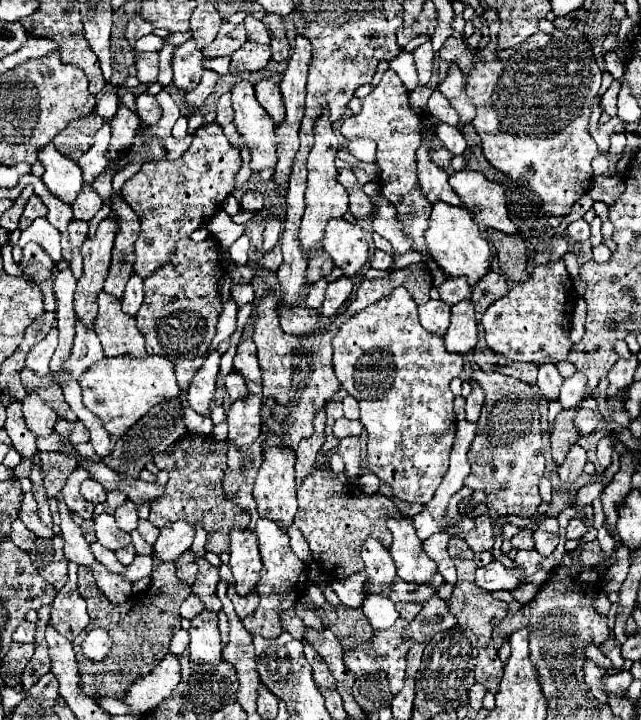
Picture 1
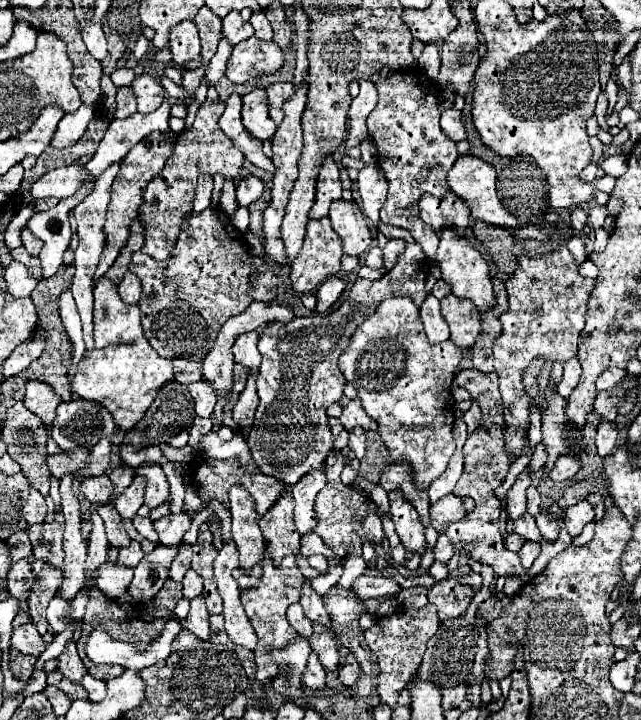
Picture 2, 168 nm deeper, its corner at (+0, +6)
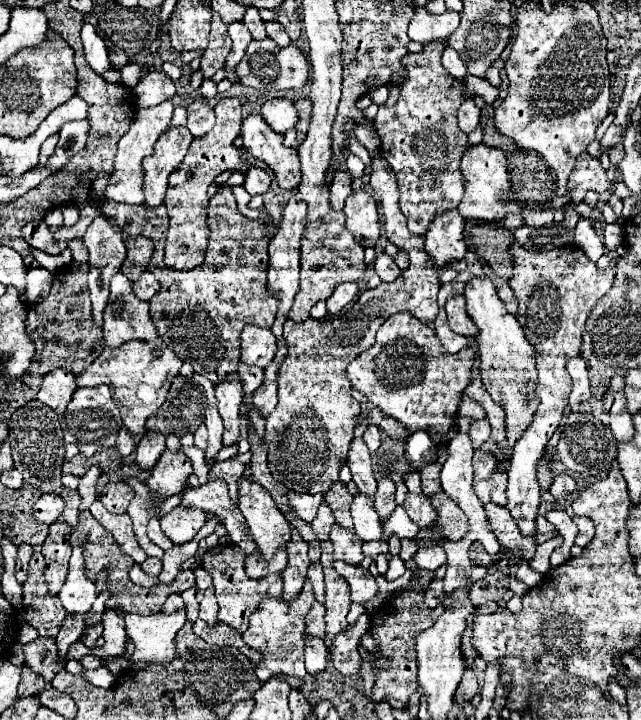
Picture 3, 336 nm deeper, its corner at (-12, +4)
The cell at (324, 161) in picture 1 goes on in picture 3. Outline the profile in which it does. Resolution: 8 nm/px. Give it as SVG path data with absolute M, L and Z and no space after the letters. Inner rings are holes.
M338 170L334 174L334 180L330 184L330 204L334 210L344 208L344 200L352 194L352 176L344 170Z

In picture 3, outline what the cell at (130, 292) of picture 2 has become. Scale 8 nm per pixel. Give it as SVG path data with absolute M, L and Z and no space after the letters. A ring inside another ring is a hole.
M142 272L142 276L134 282L134 294L140 298L140 300L150 300L156 292L160 290L160 284L158 280L154 278L152 272Z

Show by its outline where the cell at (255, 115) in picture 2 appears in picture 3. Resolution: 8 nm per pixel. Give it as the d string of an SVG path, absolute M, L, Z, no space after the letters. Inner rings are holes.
M274 98L262 104L262 118L270 124L274 132L286 132L296 126L298 112L288 98Z

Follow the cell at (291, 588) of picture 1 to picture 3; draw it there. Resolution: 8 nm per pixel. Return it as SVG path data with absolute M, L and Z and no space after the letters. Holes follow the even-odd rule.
M306 580L304 590L296 600L284 602L282 598L280 600L264 598L262 604L258 606L258 610L250 616L250 626L242 634L242 638L252 650L258 650L262 654L262 662L254 664L256 678L260 682L266 682L274 676L298 676L298 678L306 676L306 668L304 668L304 616L312 608L312 602L314 602L312 586Z

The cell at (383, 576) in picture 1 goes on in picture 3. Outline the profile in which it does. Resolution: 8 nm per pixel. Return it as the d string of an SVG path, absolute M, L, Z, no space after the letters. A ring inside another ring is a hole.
M380 478L378 480L378 490L376 490L376 512L380 518L386 518L394 512L396 502L394 502L394 492L396 492L396 484L390 478Z

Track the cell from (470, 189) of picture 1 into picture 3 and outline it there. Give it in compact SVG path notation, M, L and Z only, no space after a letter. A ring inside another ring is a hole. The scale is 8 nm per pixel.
M488 144L470 146L462 156L460 172L464 176L464 198L458 206L458 212L466 220L496 220L496 218L504 218L510 212L518 212L518 214L524 214L526 224L530 224L530 226L546 224L546 216L540 210L524 210L518 202L512 200L512 194L510 194L512 182L508 176L508 160L500 148L494 148Z

